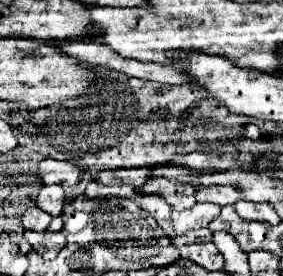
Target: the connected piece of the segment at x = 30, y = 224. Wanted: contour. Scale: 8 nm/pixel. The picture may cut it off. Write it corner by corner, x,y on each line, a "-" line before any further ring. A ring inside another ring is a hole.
28,208
22,216
24,230
34,230
34,232
44,232
48,224
52,222
52,216
40,208

